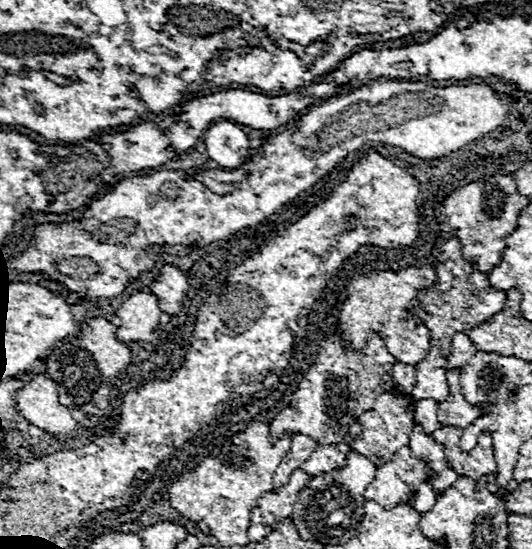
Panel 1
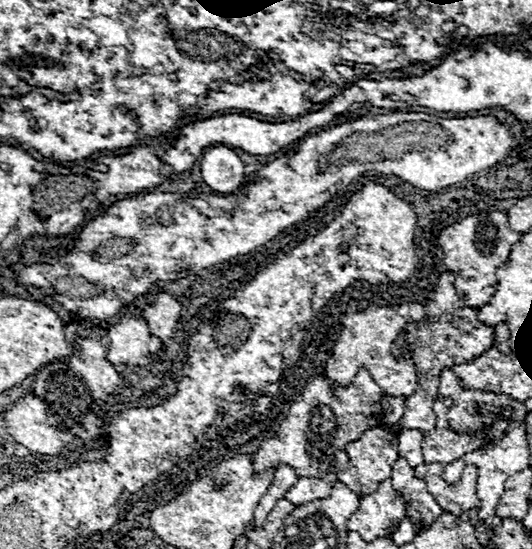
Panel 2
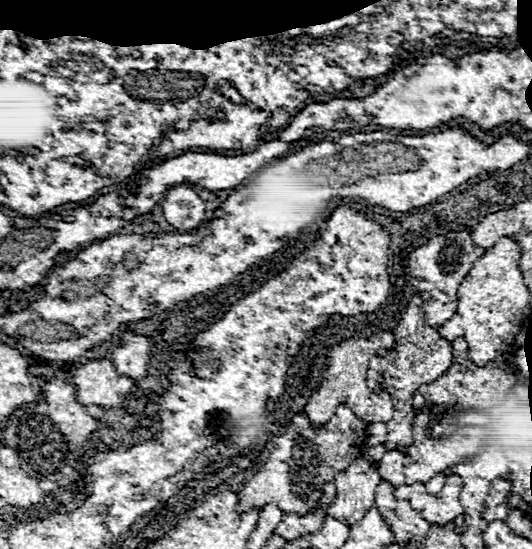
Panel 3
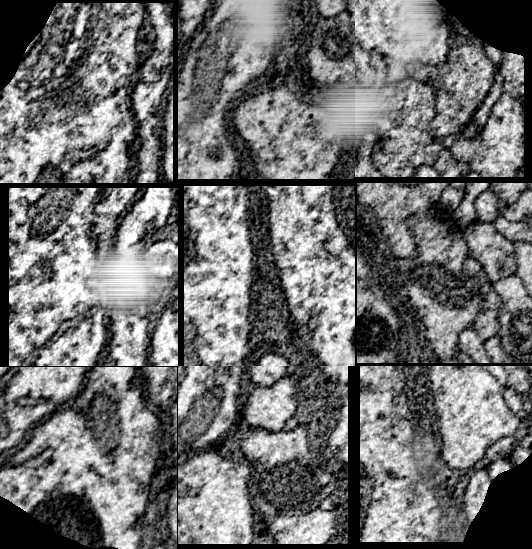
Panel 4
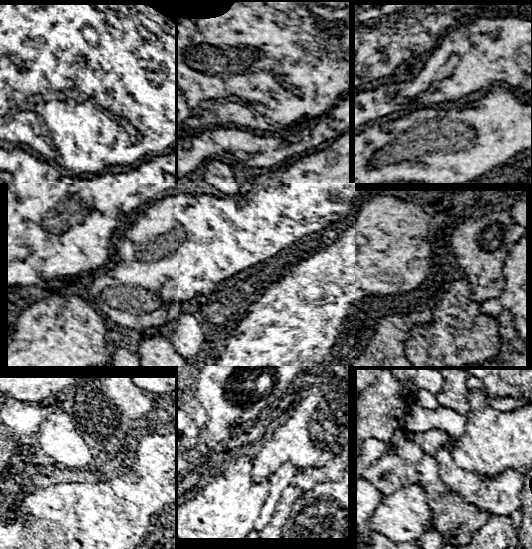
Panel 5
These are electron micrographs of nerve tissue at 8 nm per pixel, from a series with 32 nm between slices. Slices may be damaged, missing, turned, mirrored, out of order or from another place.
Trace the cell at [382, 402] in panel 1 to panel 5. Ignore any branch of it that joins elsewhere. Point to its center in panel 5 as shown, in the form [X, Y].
[394, 471]

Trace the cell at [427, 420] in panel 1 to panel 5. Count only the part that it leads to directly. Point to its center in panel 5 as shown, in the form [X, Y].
[430, 441]

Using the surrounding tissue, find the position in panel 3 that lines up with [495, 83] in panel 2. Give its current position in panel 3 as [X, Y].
[449, 99]

